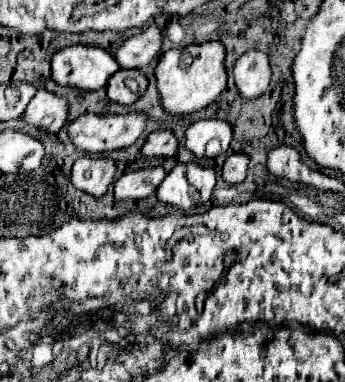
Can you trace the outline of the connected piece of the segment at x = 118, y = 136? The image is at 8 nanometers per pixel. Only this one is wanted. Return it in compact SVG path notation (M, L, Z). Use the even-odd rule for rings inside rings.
M81 115L67 125L67 137L77 151L111 153L127 149L145 127L145 115Z

